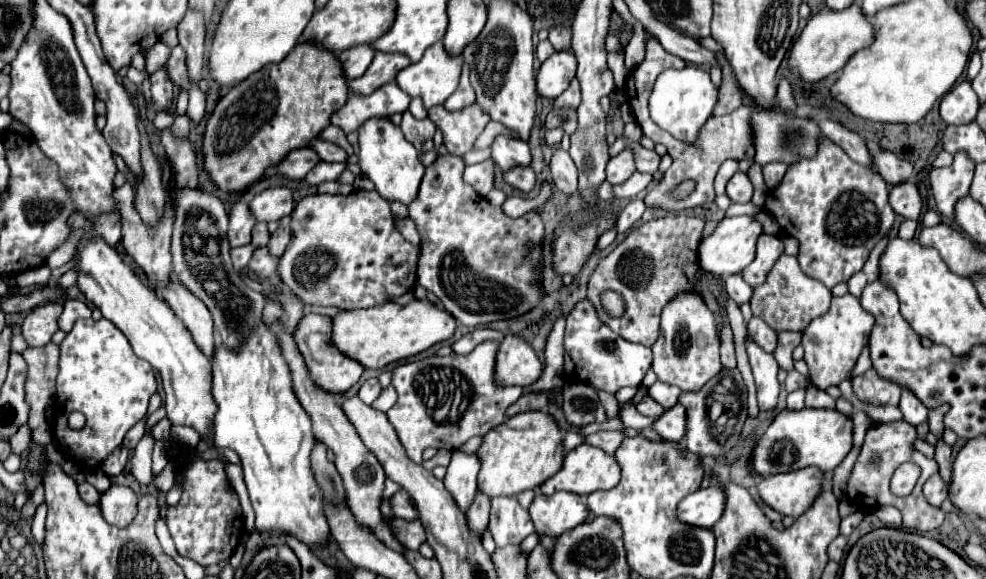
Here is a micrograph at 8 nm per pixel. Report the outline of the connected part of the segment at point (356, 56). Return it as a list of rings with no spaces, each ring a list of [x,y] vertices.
[[[369,43],[355,45],[355,47],[345,49],[343,53],[339,53],[339,61],[341,61],[349,81],[361,77],[367,71],[367,67],[371,65],[373,57],[375,57],[375,53],[373,53],[373,47]]]

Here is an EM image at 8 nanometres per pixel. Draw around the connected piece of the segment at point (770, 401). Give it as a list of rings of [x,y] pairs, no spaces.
[[[747,339],[747,355],[749,355],[751,369],[753,369],[755,385],[757,385],[759,409],[763,413],[769,413],[769,411],[775,409],[777,397],[779,397],[779,389],[781,389],[779,381],[777,381],[779,365],[777,365],[777,361],[775,361],[773,355],[765,353],[761,347],[757,347],[749,339]]]

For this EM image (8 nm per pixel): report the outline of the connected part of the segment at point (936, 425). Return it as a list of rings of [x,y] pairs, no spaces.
[[[941,407],[941,409],[931,409],[929,411],[929,429],[931,433],[939,439],[943,437],[943,413],[947,411],[947,407]]]

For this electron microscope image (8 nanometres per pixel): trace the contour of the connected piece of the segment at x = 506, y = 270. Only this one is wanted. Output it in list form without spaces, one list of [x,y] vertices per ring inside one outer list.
[[[449,153],[439,155],[427,169],[421,181],[417,197],[407,205],[409,217],[415,221],[421,237],[421,259],[419,259],[419,285],[435,293],[441,305],[467,327],[489,325],[499,319],[513,319],[533,309],[541,297],[535,289],[535,261],[529,261],[525,251],[527,241],[543,243],[543,221],[535,211],[525,213],[519,219],[509,219],[499,207],[491,207],[481,195],[477,195],[463,179],[463,159]]]

